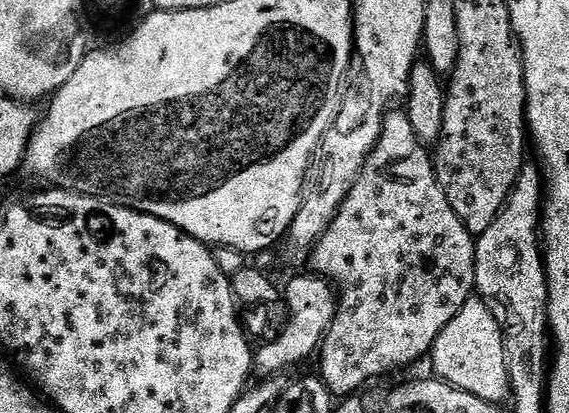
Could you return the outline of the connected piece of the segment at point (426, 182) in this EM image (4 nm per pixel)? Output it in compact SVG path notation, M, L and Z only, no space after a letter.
M391 109L382 125L380 140L372 148L368 160L352 188L352 192L348 192L348 196L344 200L344 204L340 204L332 224L324 232L324 236L320 236L320 240L308 254L308 259L310 258L309 269L317 274L319 278L324 278L331 283L338 296L336 316L332 320L330 331L327 332L326 339L320 347L320 358L322 354L320 377L326 383L331 395L357 395L359 393L358 389L361 386L368 385L373 378L382 378L385 374L400 369L401 366L410 366L413 362L420 361L425 354L427 357L433 351L434 341L440 336L440 332L444 332L444 328L452 320L452 316L456 316L456 312L460 312L460 308L464 308L464 304L475 293L475 241L475 235L470 234L466 225L460 220L460 216L456 216L456 212L452 212L452 204L448 204L448 196L444 196L444 192L440 188L438 173L434 171L434 160L431 151L423 146L421 140L416 136L416 132L412 129L412 124L408 124L408 116L401 109Z

